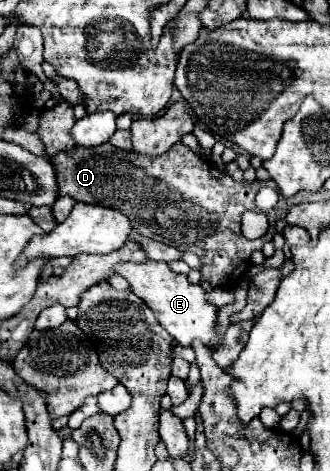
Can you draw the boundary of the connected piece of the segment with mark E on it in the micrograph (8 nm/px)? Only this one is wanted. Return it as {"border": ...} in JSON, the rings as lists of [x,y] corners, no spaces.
{"border":[[[148,260],[144,264],[136,264],[136,262],[126,262],[126,264],[118,264],[114,266],[116,274],[120,274],[122,278],[126,278],[126,282],[130,284],[130,290],[142,298],[146,302],[146,306],[150,306],[150,310],[154,312],[154,316],[158,318],[158,322],[184,346],[190,346],[190,342],[194,338],[202,340],[206,346],[210,346],[210,342],[214,340],[216,332],[214,332],[214,322],[216,322],[216,306],[212,306],[206,300],[206,292],[202,290],[202,286],[188,282],[188,278],[184,274],[176,274],[168,268],[166,262],[154,262]]]}

